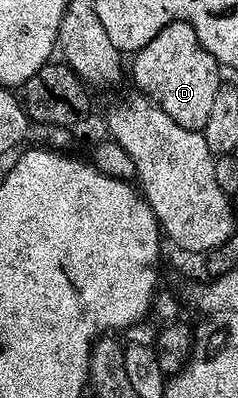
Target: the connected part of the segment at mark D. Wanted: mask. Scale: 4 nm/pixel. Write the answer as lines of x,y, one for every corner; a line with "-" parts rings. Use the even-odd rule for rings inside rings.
175,21
162,27
162,31
158,31
158,35
150,39
150,43
146,43
146,47
138,50
133,61
136,62
130,65
130,77
136,80
135,88
147,93
157,105
162,107
162,111
166,111
166,115
170,115
170,119
174,119
174,123
187,129
203,131
214,103
214,95
222,84
222,78
220,78
222,66
214,59
214,55
210,55
210,51
200,46
194,27
190,27
190,23
185,21

